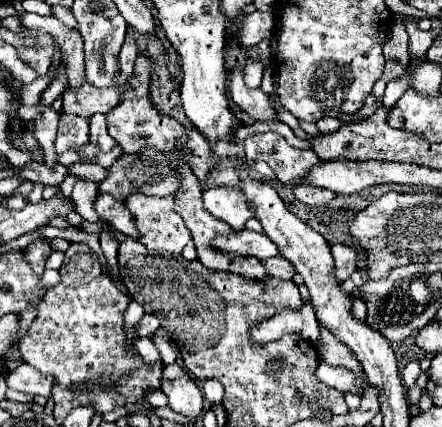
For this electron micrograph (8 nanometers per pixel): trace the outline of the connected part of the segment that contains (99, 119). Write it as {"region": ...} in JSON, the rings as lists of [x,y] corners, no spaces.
{"region":[[[94,114],[90,118],[90,142],[98,146],[102,152],[110,152],[116,144],[114,138],[106,132],[106,116],[104,114]]]}

